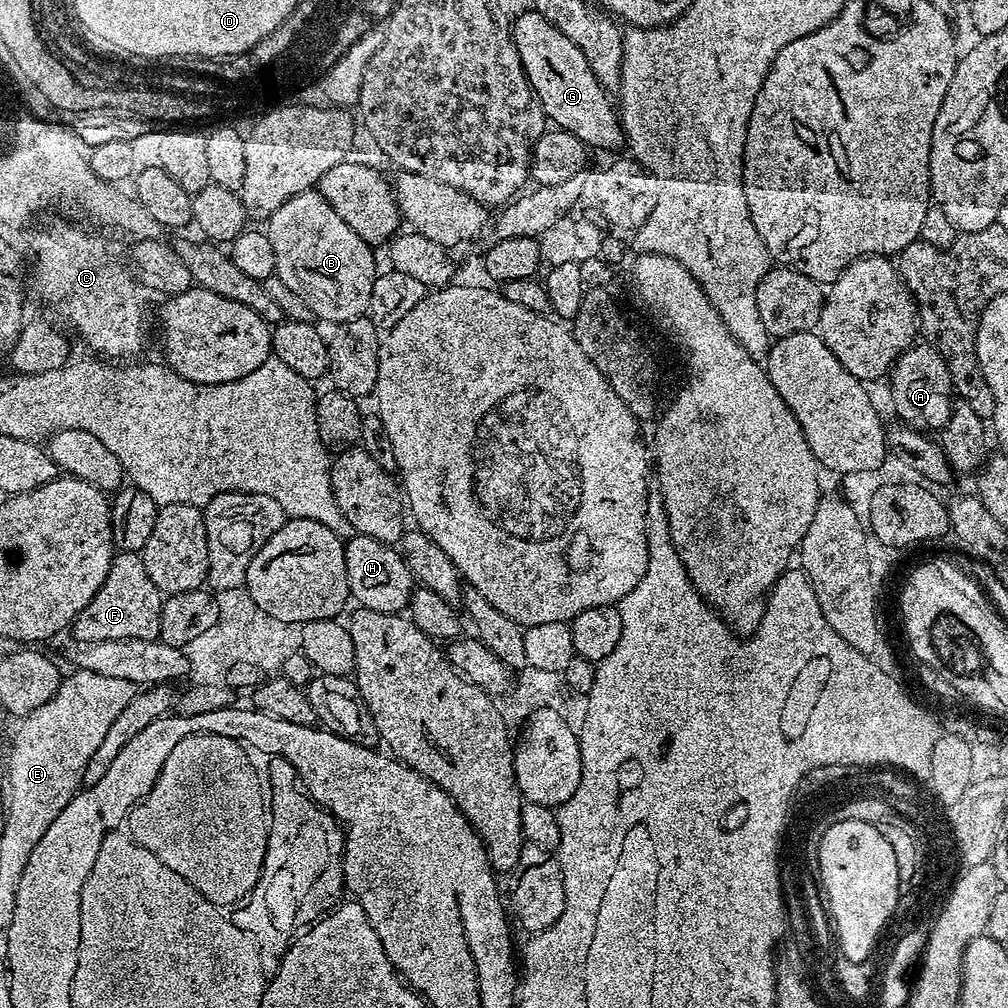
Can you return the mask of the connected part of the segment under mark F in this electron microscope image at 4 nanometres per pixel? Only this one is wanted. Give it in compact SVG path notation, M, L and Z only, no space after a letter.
M117 551L110 562L110 574L106 582L90 598L90 606L82 610L70 625L70 634L83 644L106 642L107 640L159 640L160 615L165 597L154 586L150 574L146 574L144 557L138 552Z

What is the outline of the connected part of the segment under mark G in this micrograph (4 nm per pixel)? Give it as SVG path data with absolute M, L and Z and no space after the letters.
M526 10L510 24L512 41L520 55L526 78L532 93L540 99L544 115L552 120L557 129L574 134L589 149L601 148L612 152L624 148L626 137L617 109L608 101L609 93L599 84L582 50L566 38L558 27L552 25L542 14Z

